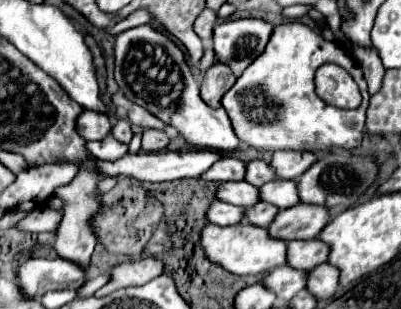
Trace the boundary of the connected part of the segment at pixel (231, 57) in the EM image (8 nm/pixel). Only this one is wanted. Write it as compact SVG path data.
M237 19L213 27L213 51L217 61L225 63L239 77L251 61L265 49L273 25L263 19Z

